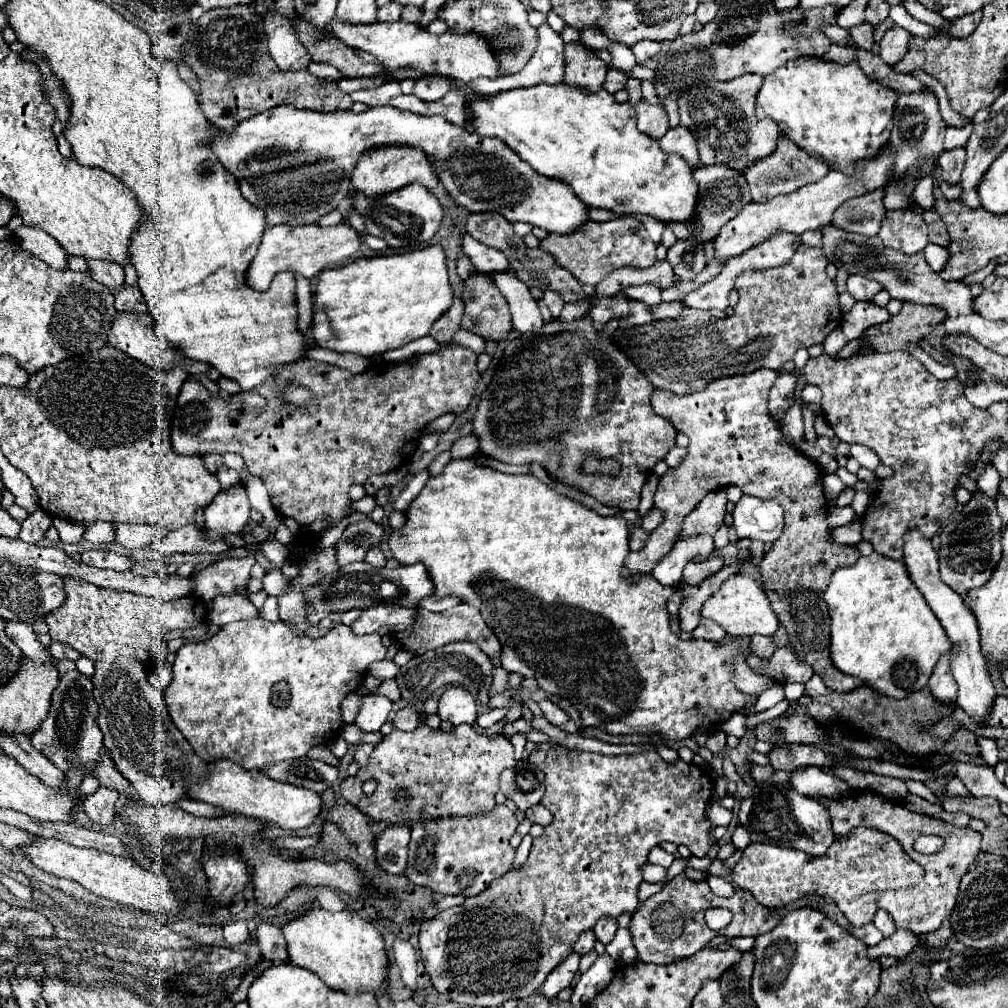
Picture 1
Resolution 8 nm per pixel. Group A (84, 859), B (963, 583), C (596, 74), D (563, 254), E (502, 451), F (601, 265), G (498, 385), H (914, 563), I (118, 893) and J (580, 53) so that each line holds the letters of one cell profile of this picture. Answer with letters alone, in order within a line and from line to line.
A I
B
C J
D F
E G
H

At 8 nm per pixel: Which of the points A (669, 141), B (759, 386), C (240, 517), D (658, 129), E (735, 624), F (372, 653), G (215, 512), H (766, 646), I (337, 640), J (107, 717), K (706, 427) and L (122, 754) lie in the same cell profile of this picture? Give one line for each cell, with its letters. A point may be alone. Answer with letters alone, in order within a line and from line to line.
A
B K
C G
D
E
F I
H
J L

